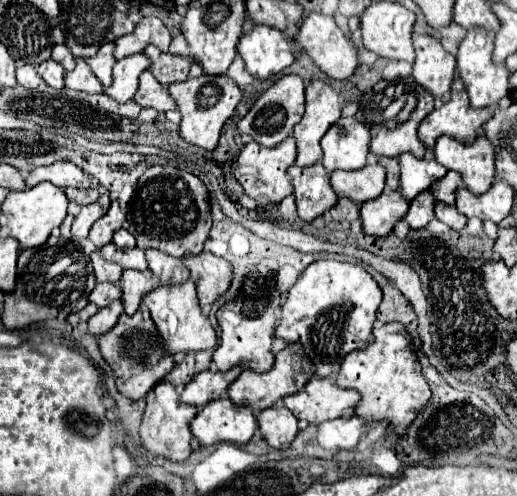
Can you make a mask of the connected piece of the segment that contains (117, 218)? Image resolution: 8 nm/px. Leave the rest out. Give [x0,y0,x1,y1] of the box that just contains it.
[88,200,126,248]

